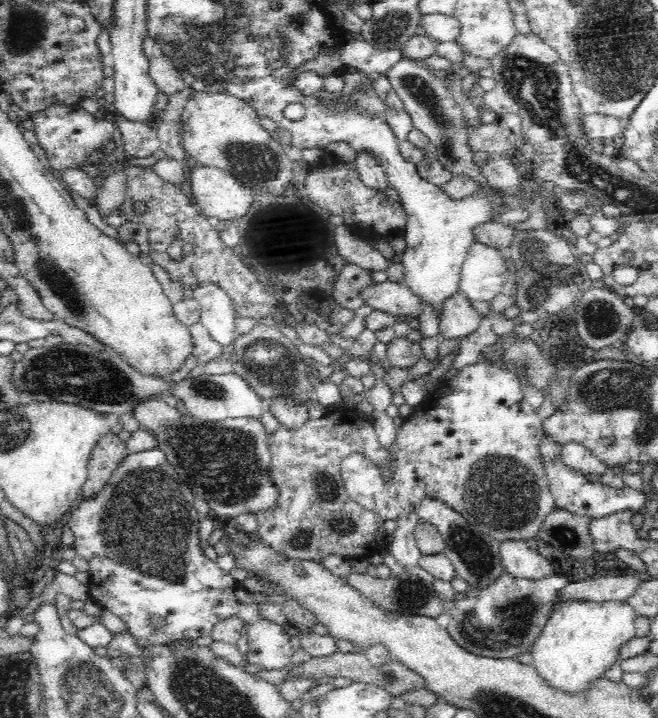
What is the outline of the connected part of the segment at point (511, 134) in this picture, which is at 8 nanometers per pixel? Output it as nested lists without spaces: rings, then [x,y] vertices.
[[[501,113],[494,122],[468,129],[471,150],[486,152],[489,156],[505,154],[526,143],[521,119],[516,113]]]

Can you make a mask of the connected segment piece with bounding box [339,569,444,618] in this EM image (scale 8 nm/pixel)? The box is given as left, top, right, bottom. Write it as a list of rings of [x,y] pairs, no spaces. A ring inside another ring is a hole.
[[[406,569],[400,578],[376,577],[368,573],[348,572],[339,579],[359,592],[366,600],[373,602],[377,608],[387,612],[396,612],[405,615],[428,616],[438,618],[443,610],[443,600],[433,592],[432,584],[423,581],[412,571]]]

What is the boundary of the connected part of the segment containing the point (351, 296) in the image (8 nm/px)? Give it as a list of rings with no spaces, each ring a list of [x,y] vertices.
[[[354,263],[346,264],[338,274],[332,296],[341,307],[356,312],[366,305],[362,291],[374,284],[374,276],[370,270],[356,266]]]

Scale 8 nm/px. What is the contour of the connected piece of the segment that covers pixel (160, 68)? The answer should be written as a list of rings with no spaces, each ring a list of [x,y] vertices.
[[[156,51],[149,61],[148,72],[150,77],[154,79],[159,92],[170,96],[183,87],[184,79],[180,75],[180,71],[174,66],[174,61],[166,53]]]

